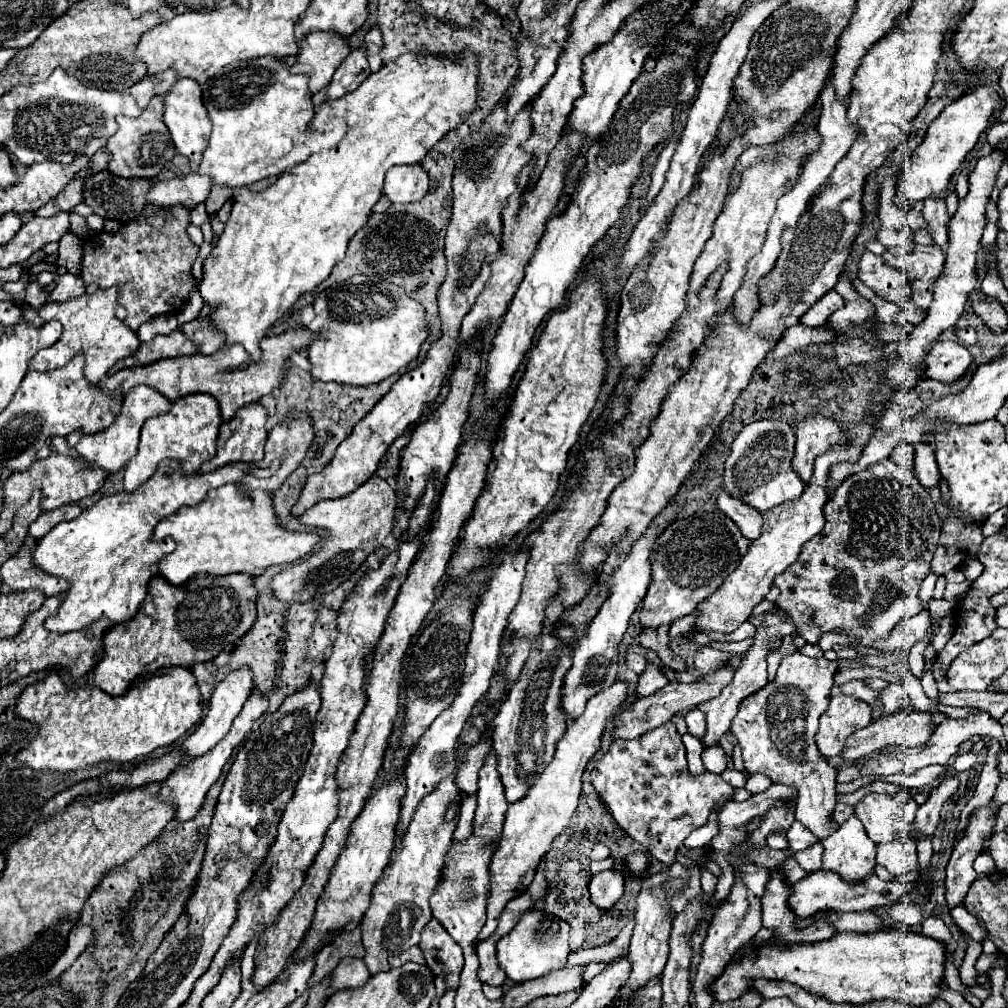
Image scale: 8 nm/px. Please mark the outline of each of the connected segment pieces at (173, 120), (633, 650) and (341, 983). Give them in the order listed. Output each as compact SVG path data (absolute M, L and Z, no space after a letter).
M178 78L164 98L164 124L172 136L176 152L186 156L192 164L202 158L206 148L206 140L210 138L210 120L206 116L206 108L202 104L202 90L200 84L192 78Z
M630 646L630 648L626 650L626 666L628 666L630 670L634 670L636 674L640 674L640 672L646 668L648 654L652 654L650 648L644 648L644 646Z
M342 958L332 972L334 972L334 988L330 988L330 994L342 988L358 988L366 984L370 978L370 970L362 958Z

